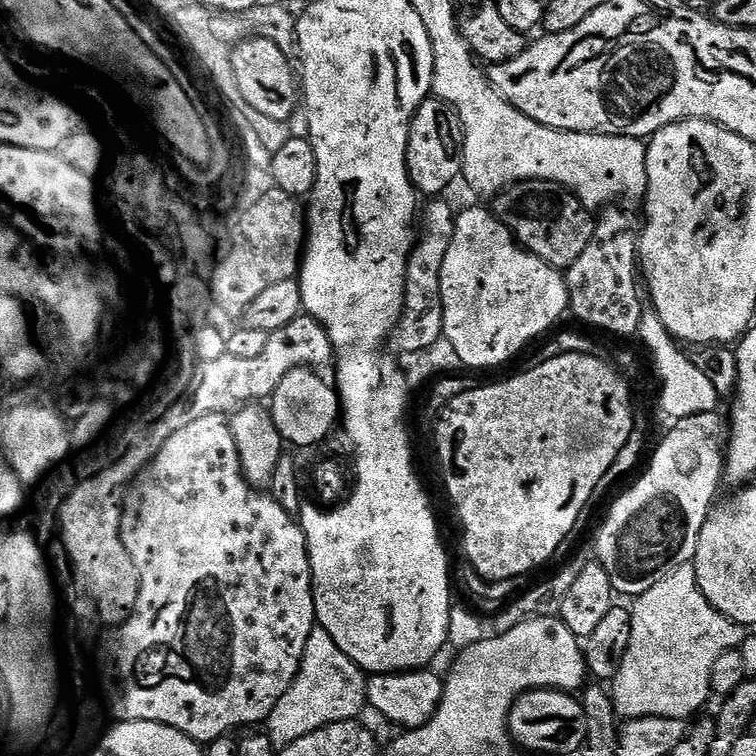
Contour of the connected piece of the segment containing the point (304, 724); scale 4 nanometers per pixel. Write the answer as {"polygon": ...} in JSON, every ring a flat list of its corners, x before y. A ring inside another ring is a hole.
{"polygon":[[318,626,310,634,310,642,306,642,300,669,290,690,278,698,274,710,268,716,266,734,272,739,273,745,287,746,327,724,355,721,359,717,356,715,365,711,365,708,365,673,342,650,338,650,334,638,330,638,330,634]]}

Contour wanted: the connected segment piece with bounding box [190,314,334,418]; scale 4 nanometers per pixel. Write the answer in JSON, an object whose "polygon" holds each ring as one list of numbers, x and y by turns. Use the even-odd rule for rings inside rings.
{"polygon":[[301,314,298,318,294,318,294,322,290,322,290,326,269,335,268,349,258,358,234,358,225,354,216,360,203,361,196,369,190,389,190,396,196,399,195,415,228,418,257,402,267,401,278,390,282,378,286,378,286,374,290,374,290,370,295,368,323,369,323,364,328,364,332,360,332,350,334,351,334,343,327,329,313,316]]}

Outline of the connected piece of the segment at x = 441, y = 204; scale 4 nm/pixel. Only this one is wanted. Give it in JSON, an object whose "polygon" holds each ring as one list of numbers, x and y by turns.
{"polygon":[[436,198,431,201,428,209,422,212,422,228,424,224,424,233,419,233,415,241,412,253,408,259,408,291,404,304,404,315,400,318,394,333,394,344,396,340,395,351,414,352,421,354,428,347,433,346,441,340,444,335,444,311,442,310,442,294,440,293,440,275,442,274,442,262,446,262,446,250,450,250,450,242,454,242,454,230,456,229,457,209,452,209,453,205,443,198]]}

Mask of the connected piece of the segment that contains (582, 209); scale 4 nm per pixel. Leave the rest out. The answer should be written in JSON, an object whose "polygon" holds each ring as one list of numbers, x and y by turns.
{"polygon":[[527,180,512,184,495,197,494,211,519,244,561,270,578,262,582,250,590,246,590,238,594,238,596,220,593,213,571,190,554,182]]}

